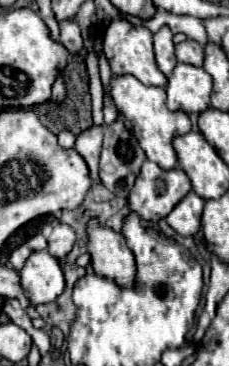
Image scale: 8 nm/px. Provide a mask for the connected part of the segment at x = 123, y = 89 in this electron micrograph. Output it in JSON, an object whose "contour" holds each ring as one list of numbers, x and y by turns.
{"contour":[[113,75,111,77,111,95,119,109,121,121,127,125,131,135,139,141,149,161,155,161,161,169,173,169,177,165,175,151,171,147,171,139,175,135,183,135,191,131,191,121,187,113,171,111,165,105,165,89,163,87,147,87,137,81,133,75]]}

